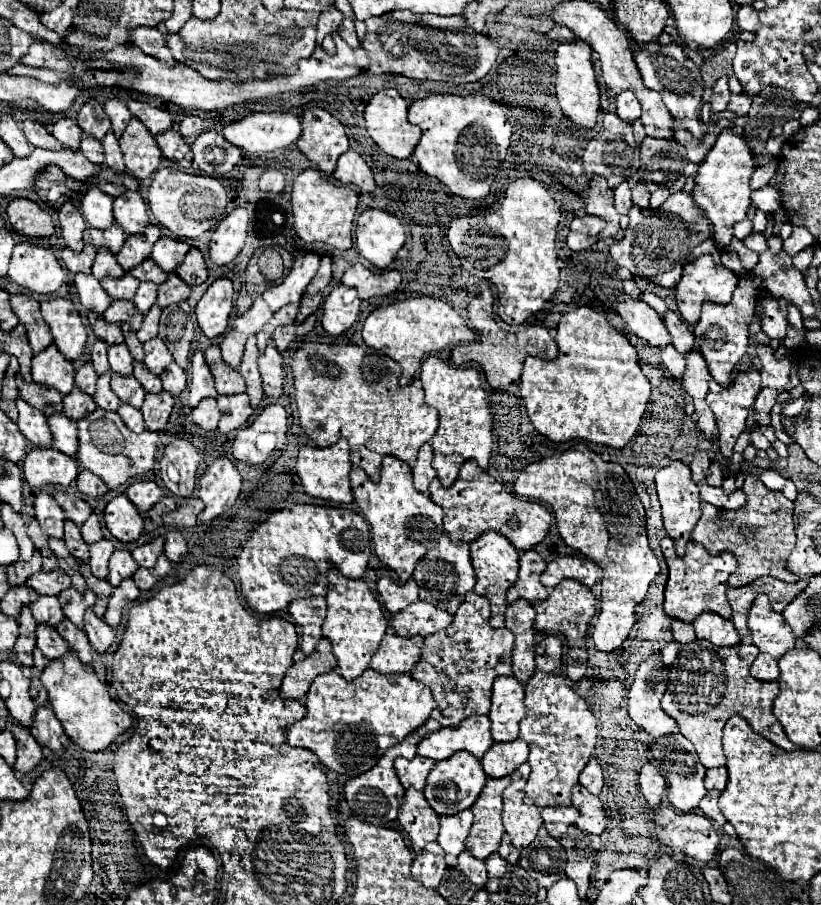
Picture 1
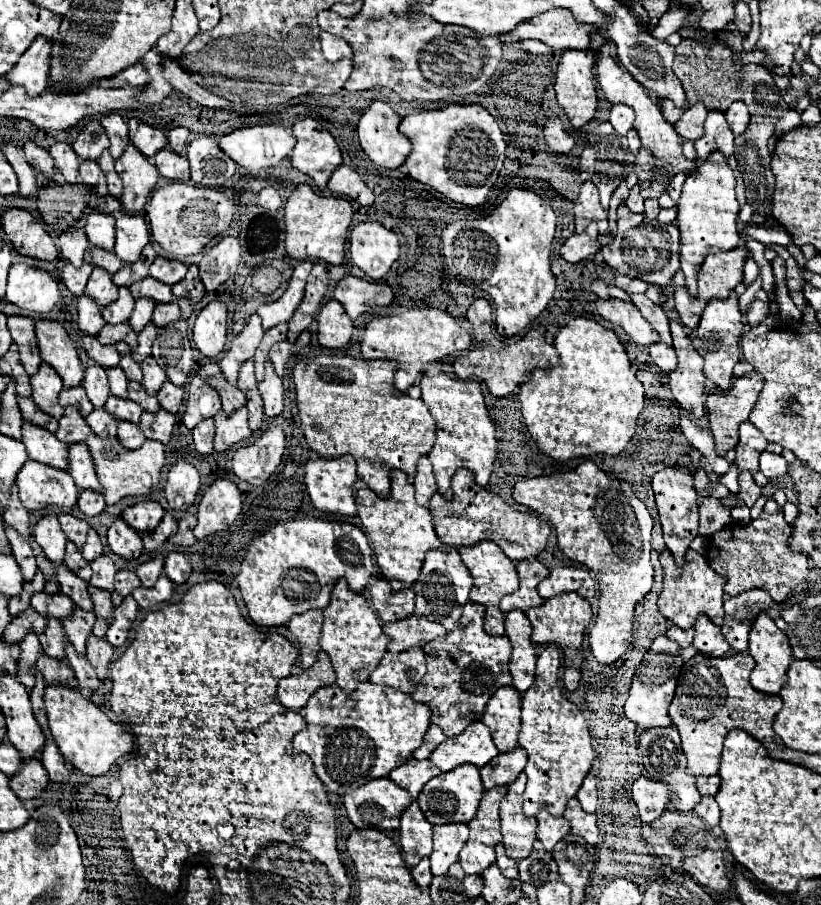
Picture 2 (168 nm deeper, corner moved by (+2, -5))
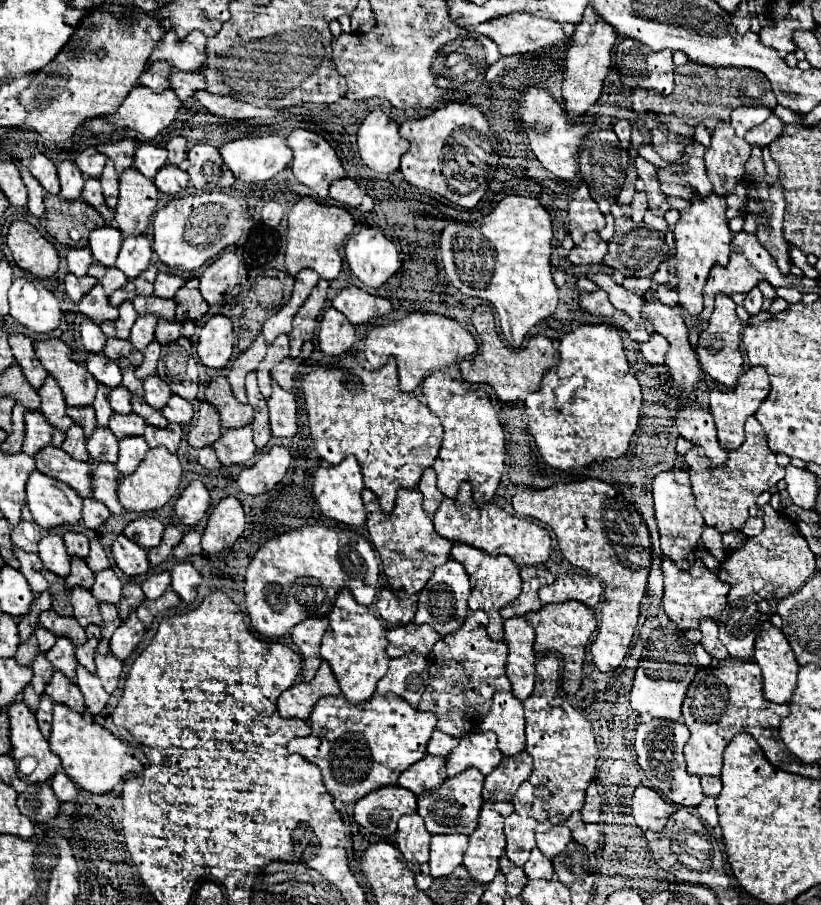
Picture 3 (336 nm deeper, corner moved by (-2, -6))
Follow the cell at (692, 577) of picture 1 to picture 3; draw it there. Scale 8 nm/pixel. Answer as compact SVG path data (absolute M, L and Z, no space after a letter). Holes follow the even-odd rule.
M694 558L690 562L690 570L680 570L672 560L662 560L662 574L664 574L664 596L662 596L662 608L668 614L672 622L676 622L682 630L698 628L698 622L702 618L718 620L722 610L726 608L726 594L728 584L722 582L714 572L710 572L700 558Z

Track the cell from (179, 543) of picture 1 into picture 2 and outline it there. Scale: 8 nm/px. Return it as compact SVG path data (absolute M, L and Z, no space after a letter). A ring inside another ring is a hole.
M178 551L168 553L166 565L164 565L164 573L168 579L172 579L174 583L184 583L188 579L190 571L192 571L192 567L182 553L178 553Z

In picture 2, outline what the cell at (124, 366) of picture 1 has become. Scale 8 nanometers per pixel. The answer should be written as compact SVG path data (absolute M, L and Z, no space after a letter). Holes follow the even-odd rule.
M108 367L106 369L108 373L108 381L110 381L110 393L116 395L116 397L128 397L128 379L126 379L126 373L122 371L122 367Z

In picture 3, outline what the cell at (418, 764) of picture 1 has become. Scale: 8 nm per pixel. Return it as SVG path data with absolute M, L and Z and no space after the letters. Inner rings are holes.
M424 756L418 764L412 764L398 780L398 786L412 790L416 796L424 794L426 790L438 788L444 780L448 778L446 774L446 758L442 756Z

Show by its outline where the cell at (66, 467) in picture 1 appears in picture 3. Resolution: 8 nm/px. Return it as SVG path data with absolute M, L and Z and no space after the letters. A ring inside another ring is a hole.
M38 470L30 474L26 492L34 522L44 530L76 524L82 518L82 498L72 488L66 488L66 484Z

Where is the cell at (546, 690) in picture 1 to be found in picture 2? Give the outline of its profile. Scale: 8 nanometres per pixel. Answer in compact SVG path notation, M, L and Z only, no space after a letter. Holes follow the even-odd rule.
M548 645L538 655L534 685L522 693L522 729L518 735L520 747L528 751L528 765L524 769L528 775L524 791L524 815L536 815L540 809L548 811L540 811L536 815L538 839L546 851L552 851L554 845L570 833L570 823L560 815L564 813L568 799L572 799L580 789L596 755L586 717L560 691L560 681L556 679L558 669L560 651L556 645Z

